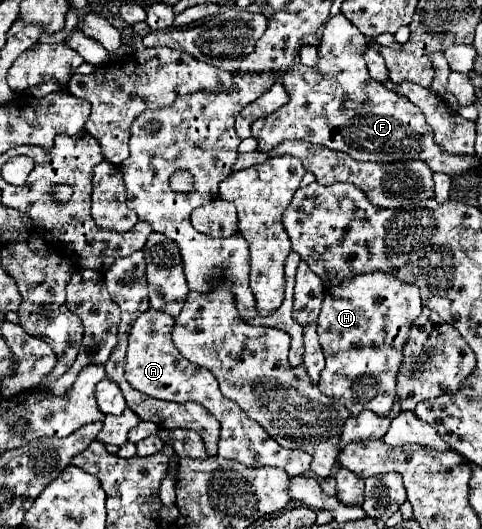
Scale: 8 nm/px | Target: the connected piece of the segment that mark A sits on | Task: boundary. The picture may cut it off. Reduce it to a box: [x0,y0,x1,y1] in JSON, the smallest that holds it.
[125,308,311,476]

